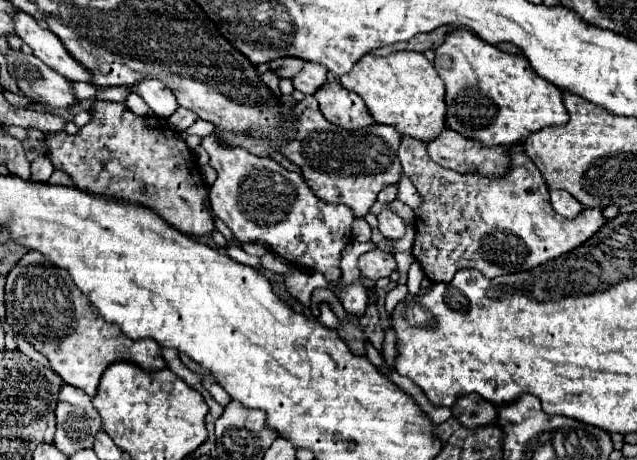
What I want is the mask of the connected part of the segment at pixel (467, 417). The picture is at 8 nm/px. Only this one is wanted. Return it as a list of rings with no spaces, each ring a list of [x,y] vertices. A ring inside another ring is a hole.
[[[479,394],[461,396],[451,406],[451,412],[467,430],[475,430],[487,424],[497,424],[499,418],[497,406],[491,404],[489,400],[483,400]]]

